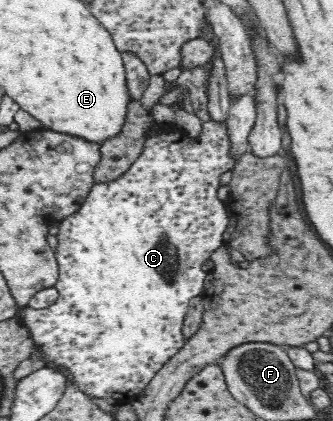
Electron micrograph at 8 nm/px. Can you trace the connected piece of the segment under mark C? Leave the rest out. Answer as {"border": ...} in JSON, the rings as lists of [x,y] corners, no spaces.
{"border":[[[217,122],[203,123],[203,129],[197,136],[189,136],[180,130],[174,123],[165,126],[163,131],[155,136],[147,137],[139,158],[131,164],[125,174],[115,178],[111,183],[95,183],[86,200],[83,201],[77,212],[65,216],[58,221],[59,231],[55,235],[58,243],[53,252],[58,262],[58,280],[54,284],[58,297],[51,306],[35,309],[29,305],[19,307],[17,317],[24,321],[31,331],[34,340],[33,352],[29,358],[41,360],[45,367],[64,367],[73,375],[74,382],[91,400],[102,398],[115,398],[115,394],[126,394],[129,402],[146,390],[151,379],[161,370],[161,367],[171,360],[172,356],[185,344],[182,336],[184,318],[187,314],[190,300],[201,296],[206,284],[207,272],[203,271],[203,264],[211,258],[211,254],[223,246],[224,234],[229,224],[228,214],[223,202],[219,199],[221,174],[230,175],[235,166],[235,159],[229,155],[229,135],[226,124]]]}

